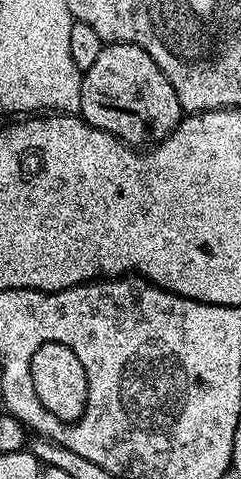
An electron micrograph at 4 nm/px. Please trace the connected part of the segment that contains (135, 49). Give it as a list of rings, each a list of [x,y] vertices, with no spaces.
[[[107,44],[83,76],[80,118],[118,137],[133,149],[144,149],[159,143],[180,124],[182,112],[174,85],[166,81],[166,73],[158,69],[154,57],[138,45]]]

